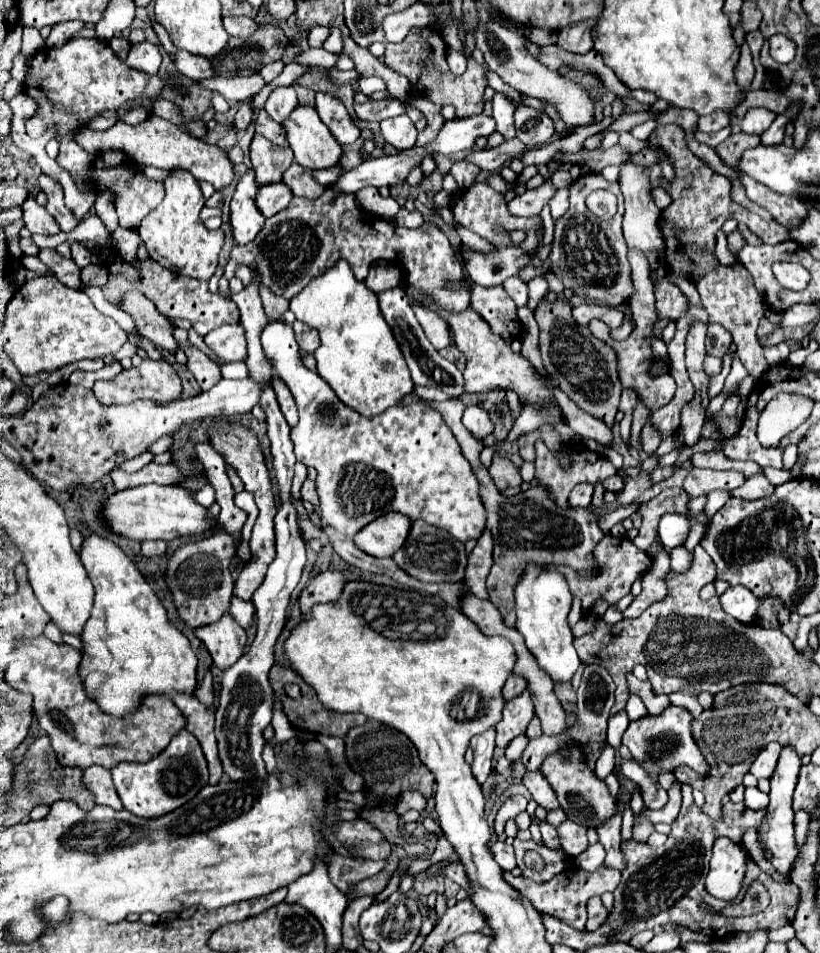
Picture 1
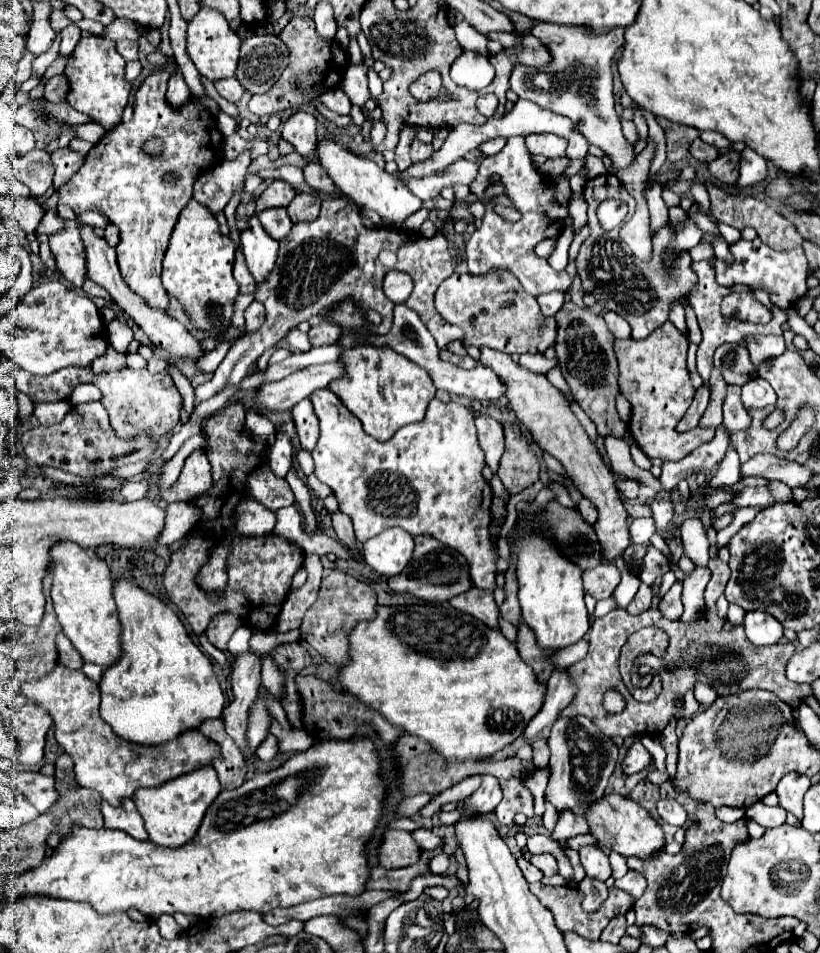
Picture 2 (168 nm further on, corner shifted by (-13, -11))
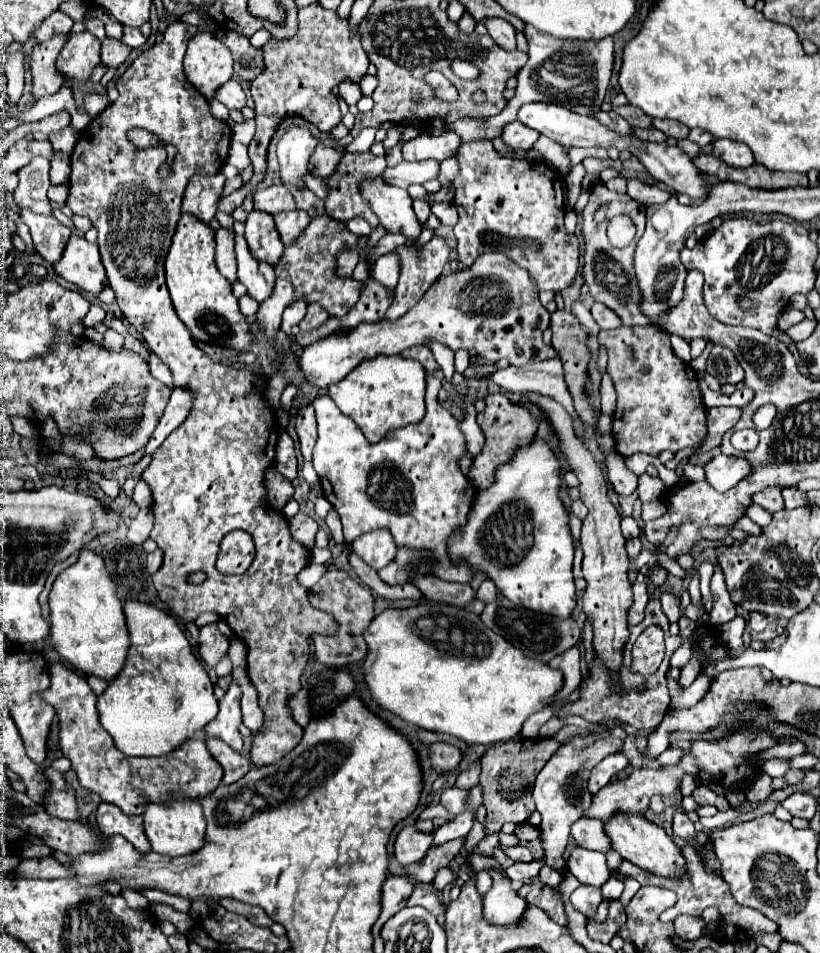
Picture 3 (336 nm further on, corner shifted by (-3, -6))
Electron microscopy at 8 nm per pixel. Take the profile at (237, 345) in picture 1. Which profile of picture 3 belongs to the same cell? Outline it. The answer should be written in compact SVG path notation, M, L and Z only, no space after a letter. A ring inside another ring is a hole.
M250 295L240 297L238 303L240 303L240 311L242 311L242 315L246 315L246 317L250 317L250 315L254 315L254 313L258 311L258 303L256 303Z

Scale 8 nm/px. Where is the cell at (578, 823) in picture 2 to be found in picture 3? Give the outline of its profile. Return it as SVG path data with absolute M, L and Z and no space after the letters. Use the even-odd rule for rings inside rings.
M586 817L578 819L572 825L572 837L576 845L584 849L592 849L600 853L608 853L612 849L610 837L604 833L604 823L598 819L586 819Z

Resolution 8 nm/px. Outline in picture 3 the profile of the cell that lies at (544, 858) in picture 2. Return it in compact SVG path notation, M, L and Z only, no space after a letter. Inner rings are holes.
M516 845L516 847L502 847L502 851L506 853L506 857L510 857L512 861L532 861L532 853L522 847L522 845Z

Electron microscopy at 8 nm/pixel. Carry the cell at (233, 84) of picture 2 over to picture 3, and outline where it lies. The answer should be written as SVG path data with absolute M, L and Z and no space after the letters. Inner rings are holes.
M234 79L218 89L216 99L222 101L228 109L242 109L246 105L246 93L244 93L242 85Z

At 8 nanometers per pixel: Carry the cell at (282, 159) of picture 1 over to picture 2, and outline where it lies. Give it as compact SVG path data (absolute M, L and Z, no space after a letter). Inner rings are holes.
M274 180L256 200L256 212L262 212L266 208L276 208L276 206L288 206L292 198L296 196L294 188L286 180Z

